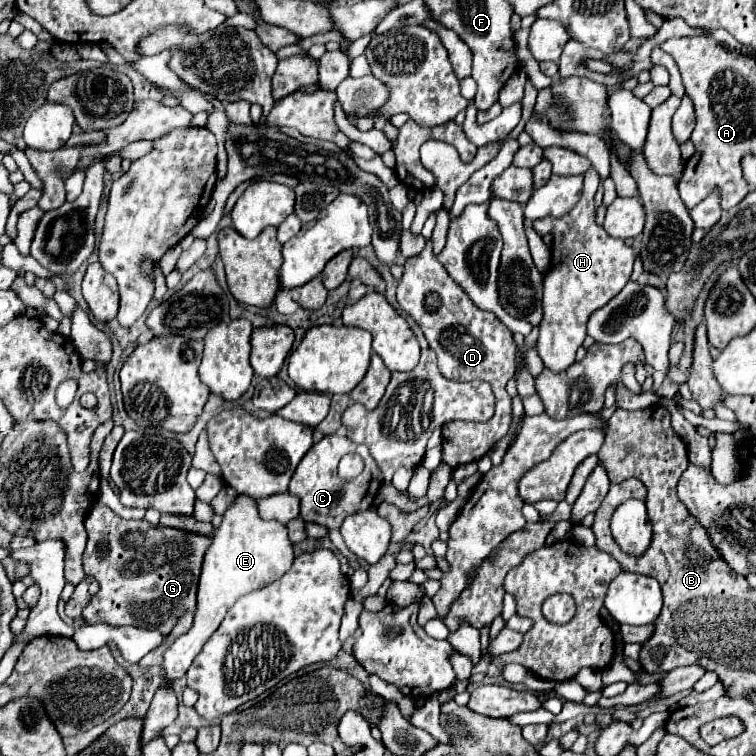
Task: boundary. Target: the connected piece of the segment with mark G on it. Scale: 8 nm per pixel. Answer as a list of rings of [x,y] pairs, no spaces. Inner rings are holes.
[[[95,506],[85,520],[85,528],[89,540],[83,552],[83,568],[99,582],[99,592],[83,608],[87,624],[135,624],[157,628],[163,636],[169,636],[185,612],[195,612],[203,554],[211,536],[153,526],[147,520],[125,520],[105,506]]]

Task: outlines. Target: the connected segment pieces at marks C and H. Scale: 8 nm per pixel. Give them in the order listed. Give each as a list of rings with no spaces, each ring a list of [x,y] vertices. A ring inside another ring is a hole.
[[[337,434],[325,436],[321,442],[313,444],[311,450],[305,454],[303,462],[299,462],[295,474],[293,474],[291,482],[289,482],[289,492],[301,500],[301,518],[305,522],[321,524],[327,530],[339,528],[347,514],[353,514],[353,512],[357,512],[361,508],[359,504],[361,504],[361,500],[365,498],[365,494],[369,490],[369,484],[371,484],[371,478],[373,478],[375,470],[377,470],[377,464],[371,458],[367,446],[353,444],[347,438],[341,438]],[[349,452],[355,452],[355,454],[359,454],[363,458],[365,470],[357,478],[353,478],[351,482],[341,482],[337,478],[337,464]]]
[[[595,170],[585,172],[583,196],[577,206],[561,218],[535,220],[533,228],[545,236],[553,234],[551,248],[551,272],[543,280],[543,320],[539,324],[537,350],[547,368],[561,372],[569,368],[575,360],[577,338],[585,338],[587,318],[597,308],[605,306],[631,278],[631,268],[635,260],[633,248],[623,240],[615,240],[601,226],[595,224],[593,196],[597,192],[601,178]]]

